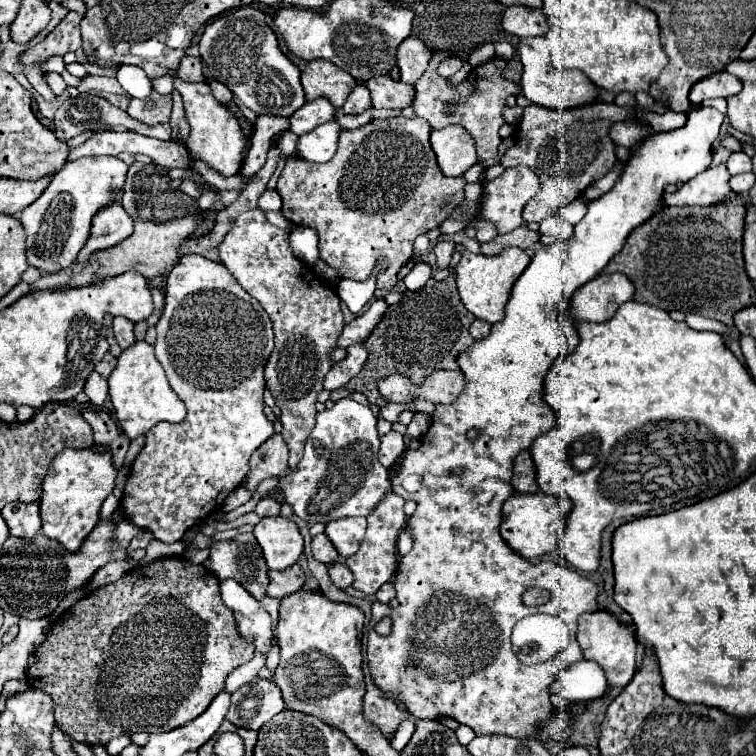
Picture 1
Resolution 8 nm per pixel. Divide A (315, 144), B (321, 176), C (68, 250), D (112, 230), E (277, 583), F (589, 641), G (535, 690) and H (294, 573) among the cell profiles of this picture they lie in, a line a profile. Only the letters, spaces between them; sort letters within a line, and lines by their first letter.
A
B
C
D
E H
F
G

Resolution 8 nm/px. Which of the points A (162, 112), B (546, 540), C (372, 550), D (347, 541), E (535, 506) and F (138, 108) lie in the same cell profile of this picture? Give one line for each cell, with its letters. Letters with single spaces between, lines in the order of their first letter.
A F
B E
C
D

